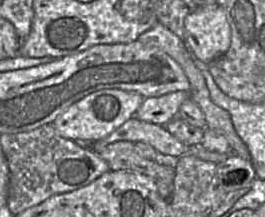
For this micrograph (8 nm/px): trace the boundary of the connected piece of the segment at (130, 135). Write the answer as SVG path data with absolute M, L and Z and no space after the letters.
M136 116L129 119L122 126L100 141L80 143L97 152L107 145L118 141L147 143L158 153L174 156L176 158L185 155L188 151L188 146L169 133L166 126L145 122Z

